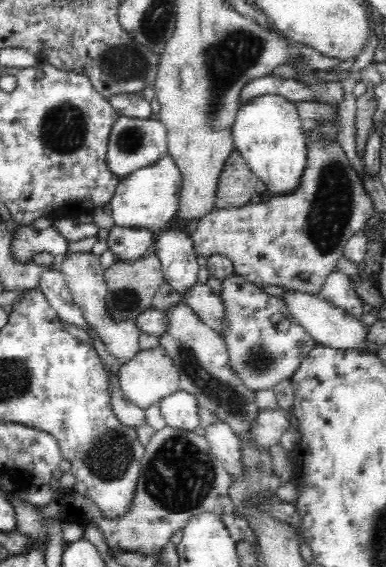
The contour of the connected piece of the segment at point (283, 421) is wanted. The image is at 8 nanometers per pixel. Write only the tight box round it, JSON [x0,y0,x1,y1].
[246,409,288,451]

